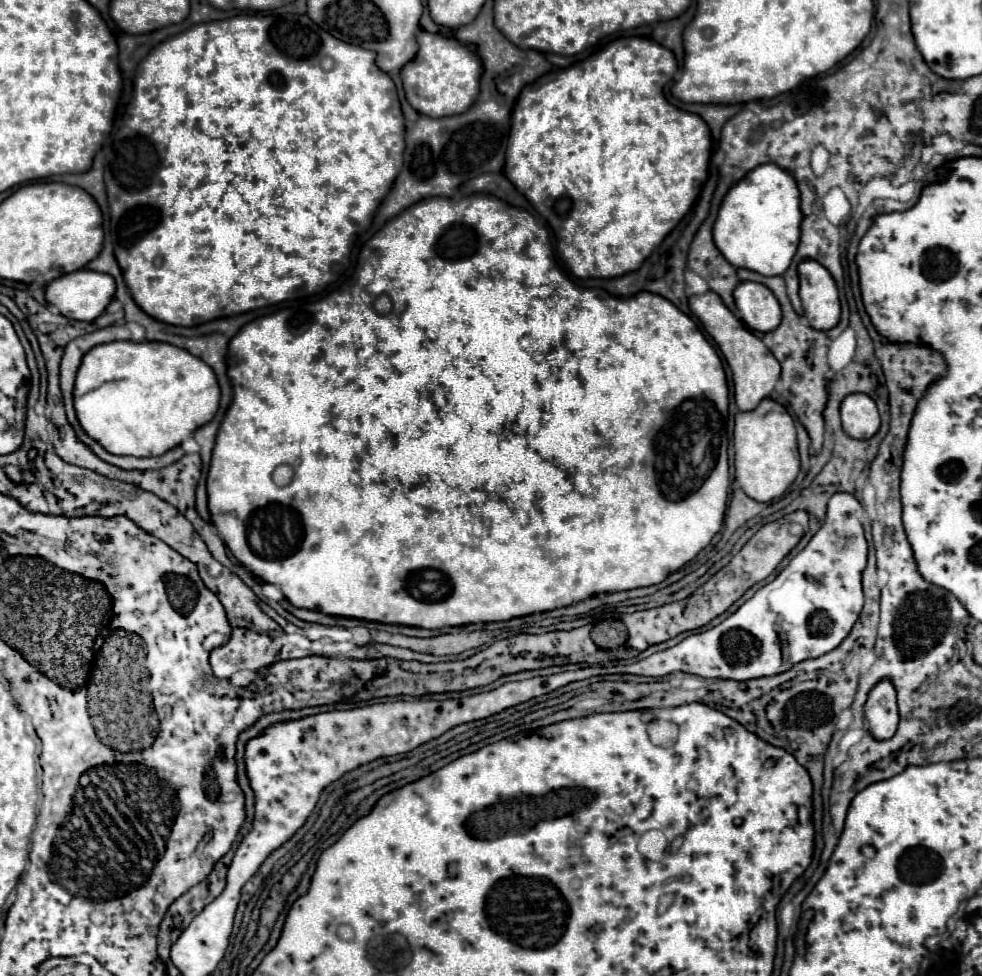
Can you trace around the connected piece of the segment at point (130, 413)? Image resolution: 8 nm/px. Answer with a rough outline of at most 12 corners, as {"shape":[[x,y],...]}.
{"shape":[[155,341],[81,359],[73,407],[113,455],[157,457],[219,409],[213,369]]}

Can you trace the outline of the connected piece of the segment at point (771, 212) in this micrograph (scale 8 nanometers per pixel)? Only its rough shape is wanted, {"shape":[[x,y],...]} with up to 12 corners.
{"shape":[[765,163],[723,197],[715,245],[783,275],[799,245],[795,179]]}

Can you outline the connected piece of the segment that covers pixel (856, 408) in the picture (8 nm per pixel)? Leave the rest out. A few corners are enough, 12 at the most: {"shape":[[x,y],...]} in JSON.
{"shape":[[847,395],[841,421],[847,435],[869,439],[881,421],[869,395]]}

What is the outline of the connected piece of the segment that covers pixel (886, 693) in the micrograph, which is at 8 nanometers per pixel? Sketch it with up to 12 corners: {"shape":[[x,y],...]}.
{"shape":[[879,681],[865,703],[875,739],[891,739],[899,725],[897,691]]}

